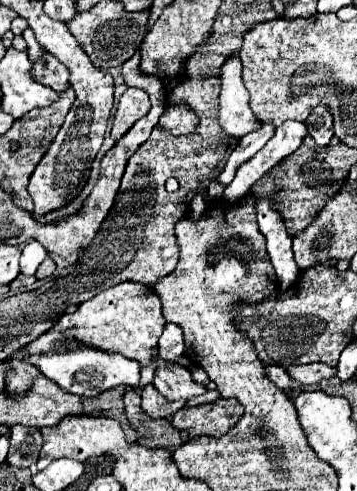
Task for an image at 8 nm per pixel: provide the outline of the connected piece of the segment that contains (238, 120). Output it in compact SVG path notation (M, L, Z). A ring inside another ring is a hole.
M239 57L227 59L221 71L221 109L219 109L219 123L227 135L243 137L261 127L257 123L251 107L249 95L243 87L241 79L241 61Z

